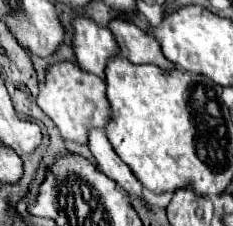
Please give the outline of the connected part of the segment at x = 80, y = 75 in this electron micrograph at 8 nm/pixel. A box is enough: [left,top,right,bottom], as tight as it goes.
[37,63,113,145]

